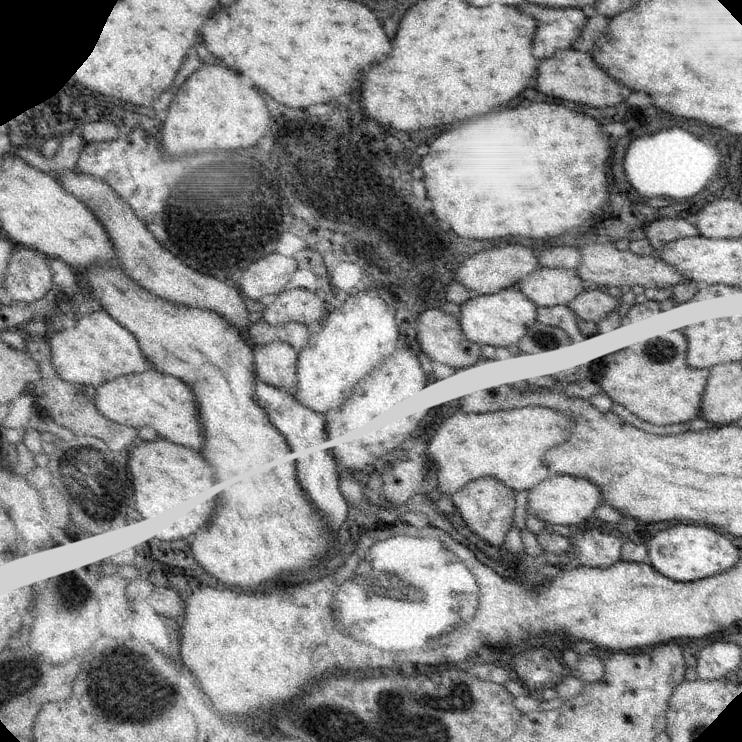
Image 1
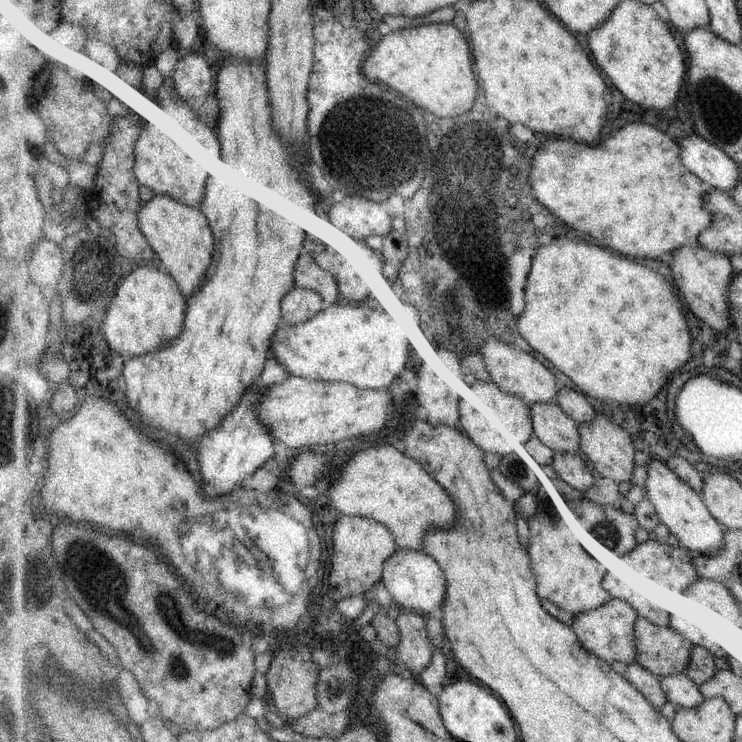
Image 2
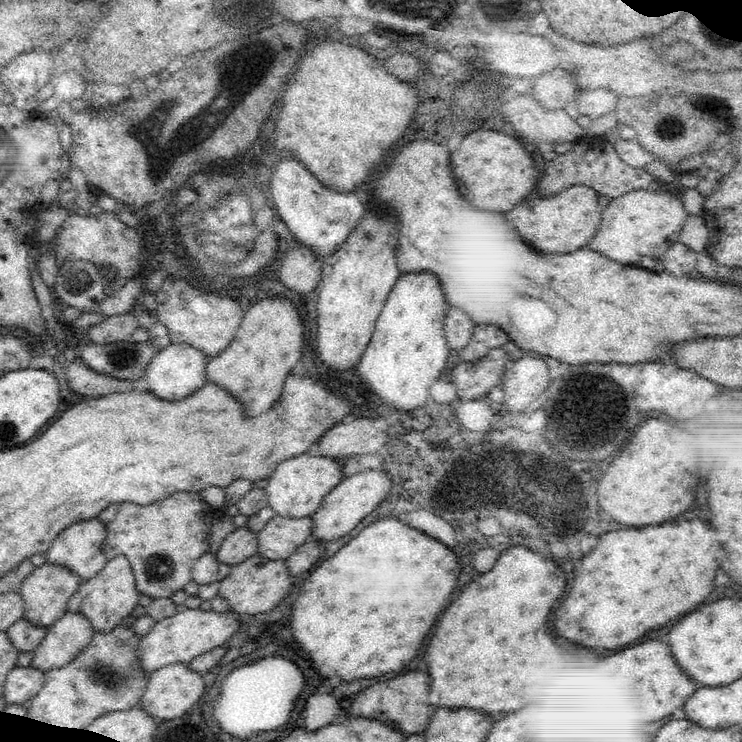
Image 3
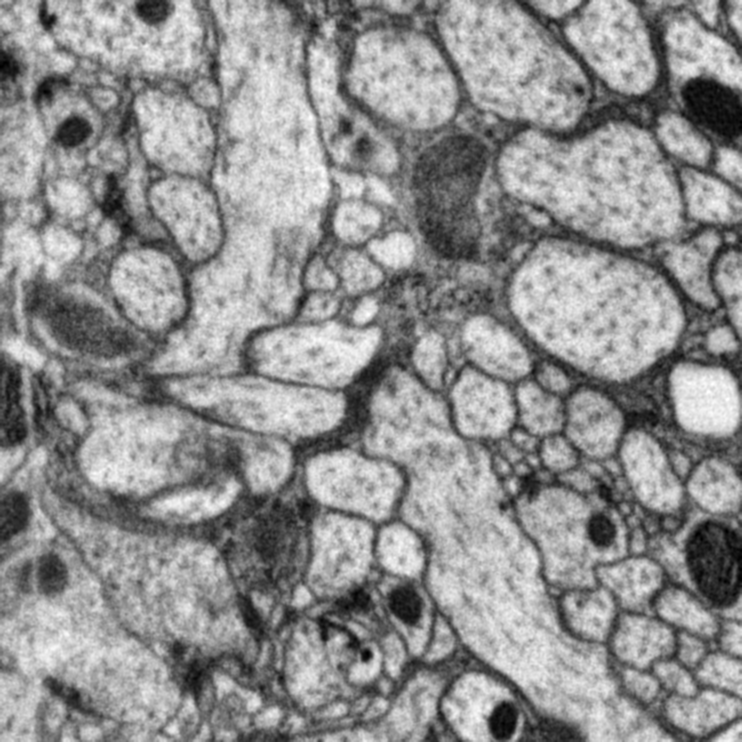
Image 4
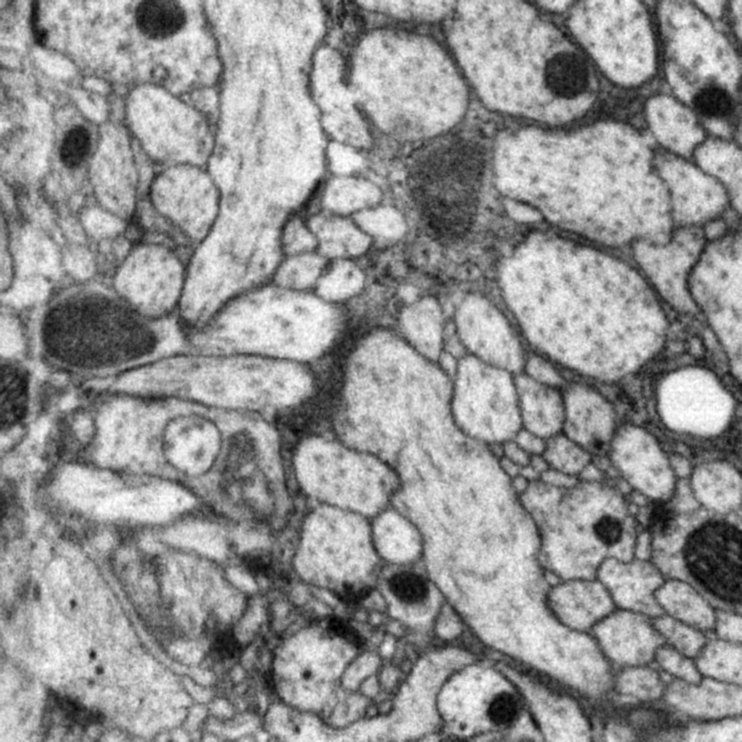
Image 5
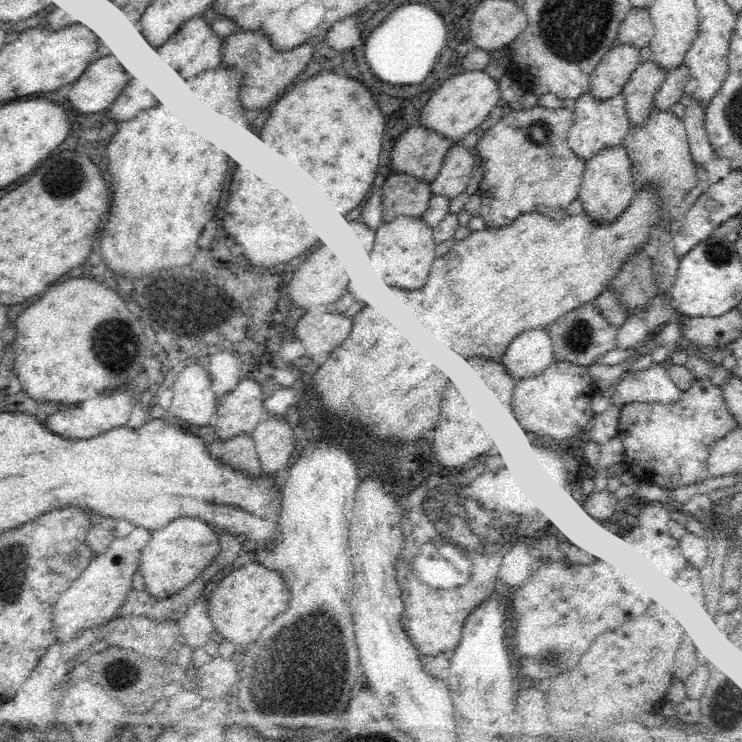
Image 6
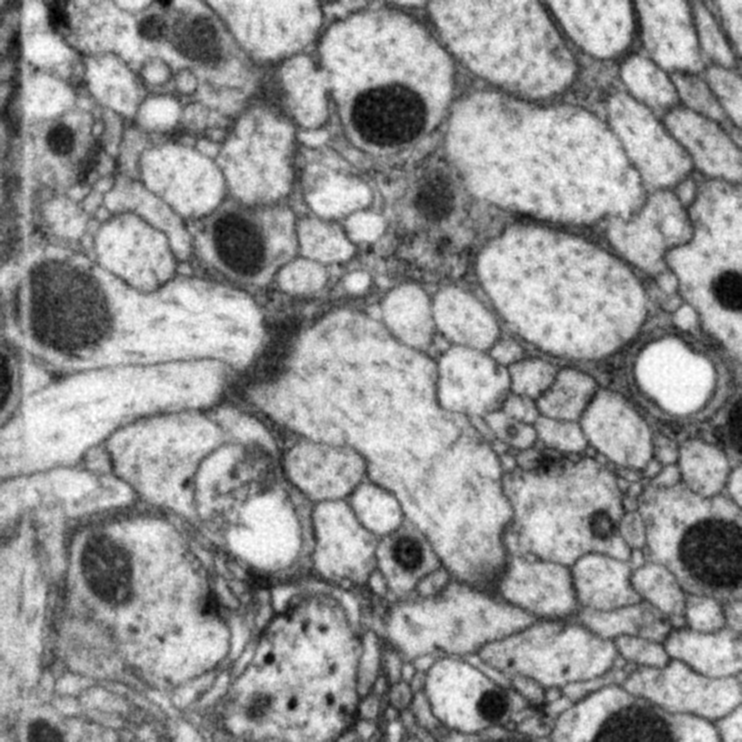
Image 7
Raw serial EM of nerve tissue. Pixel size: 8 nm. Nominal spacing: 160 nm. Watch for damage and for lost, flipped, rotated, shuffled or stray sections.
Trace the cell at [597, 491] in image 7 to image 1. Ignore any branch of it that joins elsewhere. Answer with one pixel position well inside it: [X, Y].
[648, 375]

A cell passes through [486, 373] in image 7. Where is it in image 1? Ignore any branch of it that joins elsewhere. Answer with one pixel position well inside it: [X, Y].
[503, 319]

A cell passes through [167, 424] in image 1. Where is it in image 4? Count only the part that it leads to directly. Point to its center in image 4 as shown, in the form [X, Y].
[189, 208]

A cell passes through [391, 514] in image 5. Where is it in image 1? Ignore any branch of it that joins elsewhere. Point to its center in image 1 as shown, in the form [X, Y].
[569, 499]

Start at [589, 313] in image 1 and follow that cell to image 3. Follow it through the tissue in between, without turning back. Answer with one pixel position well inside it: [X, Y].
[241, 545]

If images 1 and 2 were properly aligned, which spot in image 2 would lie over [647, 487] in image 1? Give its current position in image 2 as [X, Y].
[490, 647]

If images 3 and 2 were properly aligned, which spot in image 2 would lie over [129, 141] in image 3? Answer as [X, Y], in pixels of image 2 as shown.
[194, 662]

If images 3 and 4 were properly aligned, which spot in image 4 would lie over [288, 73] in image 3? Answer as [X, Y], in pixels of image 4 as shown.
[106, 518]

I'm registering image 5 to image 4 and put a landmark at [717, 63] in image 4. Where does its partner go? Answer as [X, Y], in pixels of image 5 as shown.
[722, 64]

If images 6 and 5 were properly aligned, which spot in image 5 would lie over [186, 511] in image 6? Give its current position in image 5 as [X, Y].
[228, 192]

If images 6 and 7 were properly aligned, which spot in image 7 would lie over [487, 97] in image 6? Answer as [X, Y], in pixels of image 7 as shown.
[638, 469]

